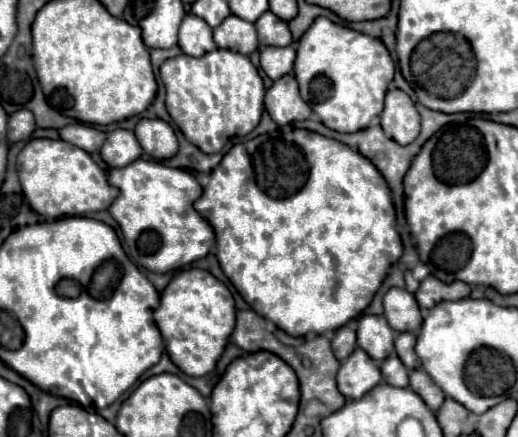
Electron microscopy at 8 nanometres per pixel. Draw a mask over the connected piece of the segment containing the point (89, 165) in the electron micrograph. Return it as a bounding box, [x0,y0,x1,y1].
[18,138,118,220]

